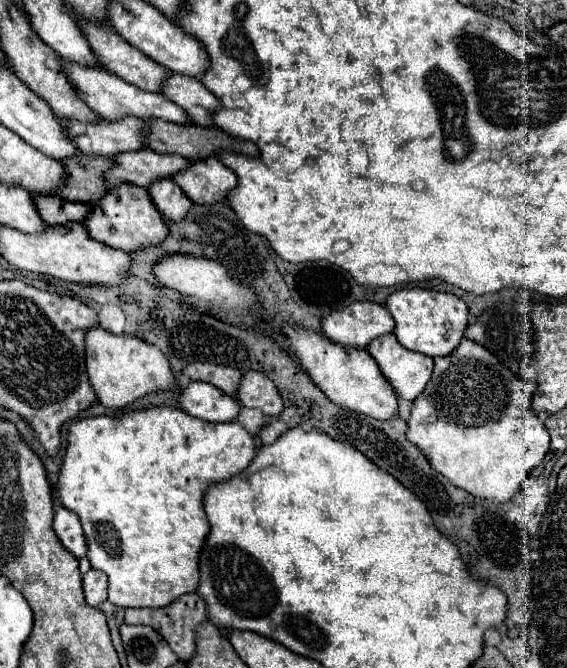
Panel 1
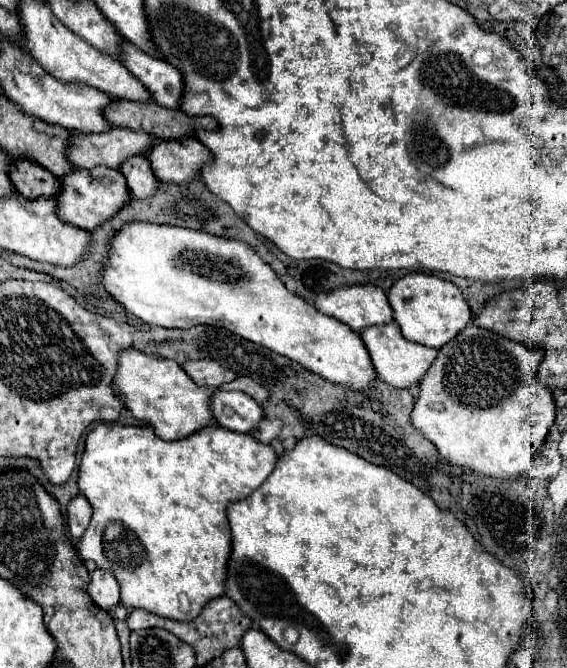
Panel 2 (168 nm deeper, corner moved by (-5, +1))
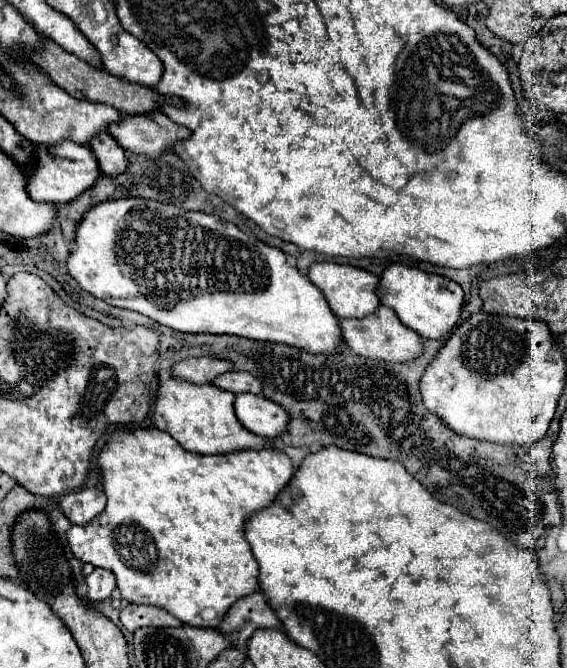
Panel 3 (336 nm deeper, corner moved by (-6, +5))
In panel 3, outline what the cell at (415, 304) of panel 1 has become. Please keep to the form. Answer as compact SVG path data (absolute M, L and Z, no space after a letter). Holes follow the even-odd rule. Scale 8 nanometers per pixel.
M390 265L378 283L378 297L382 305L396 311L398 319L412 331L416 331L422 339L442 339L452 327L460 321L464 291L452 279L426 273L418 267L408 265Z

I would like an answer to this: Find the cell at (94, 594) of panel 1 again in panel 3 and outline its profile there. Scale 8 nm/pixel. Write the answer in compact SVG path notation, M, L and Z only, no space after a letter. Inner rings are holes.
M96 567L88 577L86 577L86 597L90 601L104 601L112 595L116 589L116 575L110 573L108 569Z

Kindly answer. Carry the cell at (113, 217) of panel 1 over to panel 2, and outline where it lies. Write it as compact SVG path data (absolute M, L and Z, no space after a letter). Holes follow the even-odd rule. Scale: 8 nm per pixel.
M75 167L65 179L61 179L61 195L57 195L57 213L71 225L91 231L99 227L105 219L113 217L117 209L121 209L129 201L129 189L125 187L125 177L121 171L113 171L109 167L93 167L93 171L81 171Z

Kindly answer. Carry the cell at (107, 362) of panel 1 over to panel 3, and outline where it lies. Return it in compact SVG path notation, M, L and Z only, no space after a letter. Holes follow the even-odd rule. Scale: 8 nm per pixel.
M170 375L170 379L158 379L152 387L154 403L154 427L170 433L186 451L194 453L226 453L238 449L262 449L270 447L266 439L252 435L240 425L234 415L234 393L224 391L212 383L194 385L186 379Z

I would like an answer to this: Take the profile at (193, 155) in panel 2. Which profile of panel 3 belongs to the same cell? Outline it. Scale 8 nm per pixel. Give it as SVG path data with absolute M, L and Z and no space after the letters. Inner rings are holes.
M164 113L158 115L122 115L118 127L110 127L110 135L130 153L144 155L146 159L158 159L172 151L176 141L188 139L190 129L176 125Z

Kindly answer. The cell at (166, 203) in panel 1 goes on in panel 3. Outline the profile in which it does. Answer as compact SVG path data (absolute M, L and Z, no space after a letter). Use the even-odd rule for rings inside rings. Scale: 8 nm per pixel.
M110 133L98 135L98 139L94 139L90 149L94 151L94 155L96 155L98 163L100 163L102 173L118 177L118 175L128 171L130 161L128 161L124 149L120 147L120 143Z

